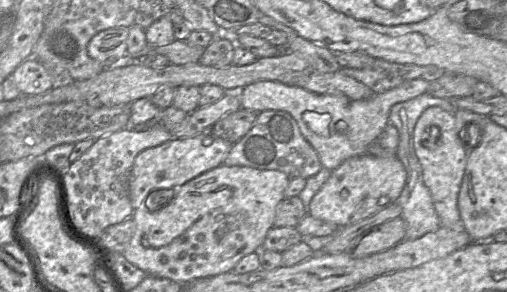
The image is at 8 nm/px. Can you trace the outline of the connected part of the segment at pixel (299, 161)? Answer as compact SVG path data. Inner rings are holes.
M280 110L258 112L253 127L234 143L223 164L248 166L260 170L278 170L290 179L297 177L308 179L323 168L317 152L303 137L295 119L289 113Z

